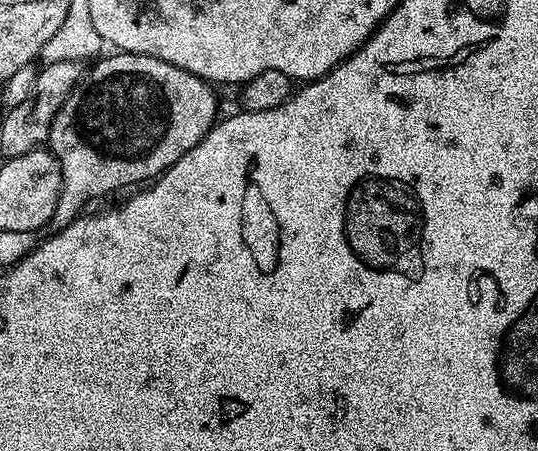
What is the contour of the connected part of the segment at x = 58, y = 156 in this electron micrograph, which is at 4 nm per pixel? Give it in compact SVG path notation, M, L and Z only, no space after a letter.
M116 51L111 55L115 56L104 55L102 58L96 59L84 71L83 79L77 82L77 86L69 94L69 98L65 98L61 110L57 110L57 114L51 123L49 151L55 155L55 160L59 163L61 182L63 183L59 201L57 202L57 210L53 210L53 218L50 222L50 227L55 230L69 226L75 220L76 216L80 215L81 210L86 209L83 207L87 204L87 196L107 196L110 192L117 191L118 188L128 187L127 189L130 189L132 186L142 185L144 182L150 182L155 177L160 176L165 169L173 166L173 162L177 162L177 158L185 158L185 154L189 154L189 150L193 150L193 146L197 146L197 142L201 142L201 138L205 138L205 134L217 120L215 111L218 110L219 104L215 101L216 89L208 81L202 80L199 76L189 74L187 70L181 70L179 66L173 66L161 58L142 56L136 52L120 51Z

